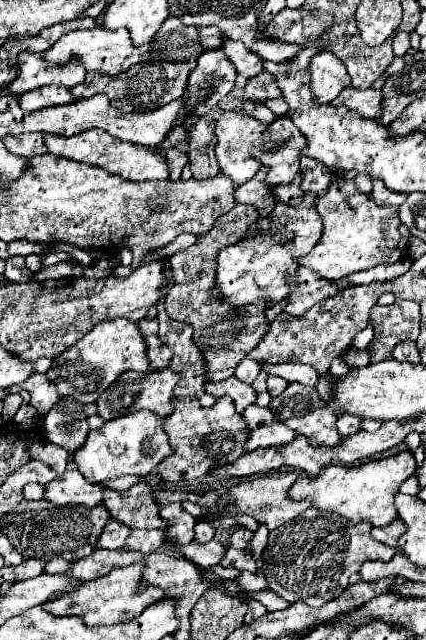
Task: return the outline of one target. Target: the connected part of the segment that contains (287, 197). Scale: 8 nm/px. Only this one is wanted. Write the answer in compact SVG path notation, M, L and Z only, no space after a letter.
M301 175L293 183L289 183L289 185L277 185L273 191L275 191L277 201L285 201L285 203L301 201L301 197L303 197L303 191L301 191Z

